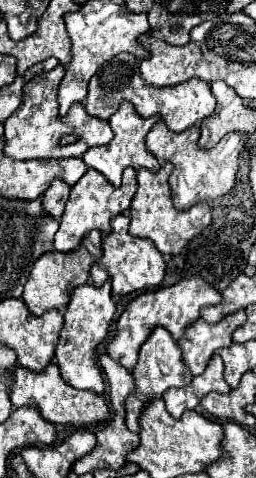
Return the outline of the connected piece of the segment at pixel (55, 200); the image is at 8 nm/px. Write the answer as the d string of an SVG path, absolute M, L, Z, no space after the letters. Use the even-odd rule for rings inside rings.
M54 180L54 182L50 184L50 188L48 188L48 190L44 192L44 196L42 196L42 208L44 208L44 212L46 212L50 218L60 220L68 196L70 196L70 186L64 184L62 180Z

